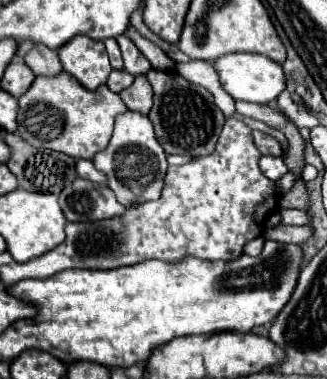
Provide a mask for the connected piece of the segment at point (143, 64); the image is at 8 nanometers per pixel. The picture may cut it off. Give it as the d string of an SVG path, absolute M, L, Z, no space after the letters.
M120 35L118 39L118 45L120 45L120 51L122 51L122 59L124 59L124 69L138 77L138 75L146 75L148 69L150 69L150 63L148 59L136 49L136 45L128 39L128 35Z

